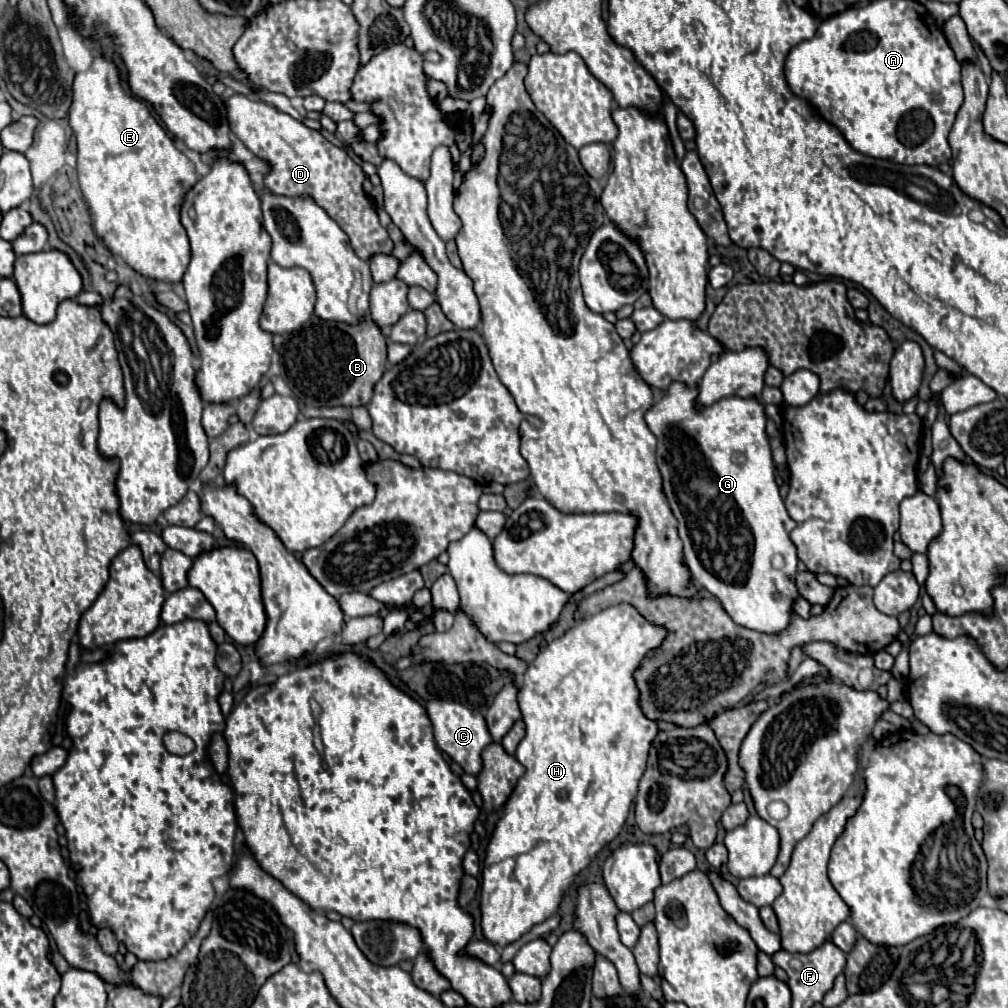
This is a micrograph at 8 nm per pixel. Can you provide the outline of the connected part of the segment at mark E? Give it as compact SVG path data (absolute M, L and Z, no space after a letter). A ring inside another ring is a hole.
M95 58L91 70L75 76L69 126L77 140L77 180L81 194L89 204L95 236L107 250L121 256L121 260L141 276L157 282L179 284L191 260L191 246L177 210L181 208L185 190L201 178L195 172L195 164L175 148L173 140L151 116L147 104L125 94L115 64L105 58Z

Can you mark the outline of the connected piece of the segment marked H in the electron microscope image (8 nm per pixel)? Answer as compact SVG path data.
M617 604L617 606L601 610L599 614L591 616L591 618L581 620L579 624L569 628L561 638L555 638L551 644L547 644L547 648L543 648L537 654L537 658L529 664L529 670L523 674L523 680L519 684L519 708L521 708L521 714L523 714L523 720L527 726L527 734L521 740L521 744L517 746L515 758L525 766L525 774L517 780L511 796L503 804L503 816L497 820L495 830L489 838L489 844L485 850L485 860L483 860L483 870L481 870L481 900L479 900L481 930L483 930L485 940L489 940L493 946L505 948L507 944L511 944L511 942L519 940L523 934L527 934L535 924L541 924L551 914L555 914L567 888L573 884L577 874L583 868L587 868L591 860L595 860L595 856L603 850L605 844L609 844L611 840L615 840L619 836L619 832L629 816L631 802L637 794L637 784L645 772L649 746L659 732L657 722L649 722L641 714L641 708L637 706L637 686L633 682L633 670L637 668L637 662L641 662L641 658L645 658L645 650L651 650L653 646L657 646L657 642L661 642L661 630L657 630L657 626L653 626L651 622L645 622L645 618L641 618L641 614L637 614L637 610L633 610L633 606Z

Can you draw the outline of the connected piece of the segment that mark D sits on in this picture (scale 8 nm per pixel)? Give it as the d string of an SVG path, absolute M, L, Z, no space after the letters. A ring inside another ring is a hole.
M233 94L225 100L225 108L233 134L243 140L257 158L271 166L263 176L263 186L271 194L315 200L345 230L355 254L365 262L375 254L391 254L393 242L387 230L379 224L377 212L363 190L365 174L345 150L329 142L321 132L307 128L303 122L265 102Z

